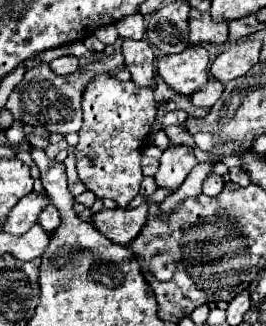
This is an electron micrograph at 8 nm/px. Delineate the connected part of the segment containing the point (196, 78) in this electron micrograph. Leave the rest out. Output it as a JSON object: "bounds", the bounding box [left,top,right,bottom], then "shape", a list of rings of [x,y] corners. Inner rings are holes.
{"bounds":[158,45,208,95],"shape":[[[190,45],[186,51],[166,55],[158,61],[158,75],[178,95],[192,95],[208,83],[208,51],[204,45]]]}

